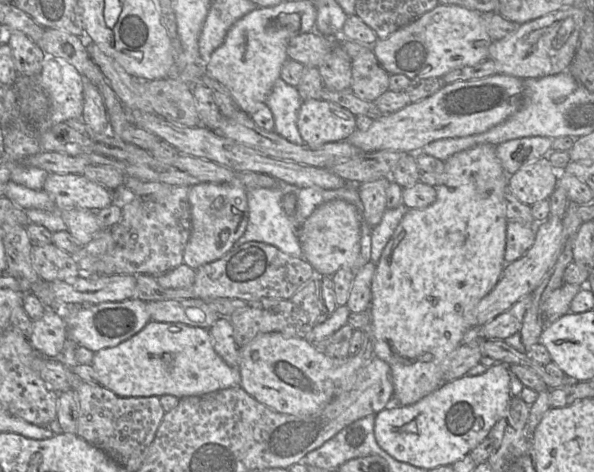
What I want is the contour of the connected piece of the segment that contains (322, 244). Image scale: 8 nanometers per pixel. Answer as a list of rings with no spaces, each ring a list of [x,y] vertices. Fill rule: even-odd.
[[[335,199],[318,206],[302,223],[298,240],[303,258],[315,270],[315,276],[332,276],[339,269],[356,271],[363,265],[361,257],[362,216],[357,207],[345,200]]]

